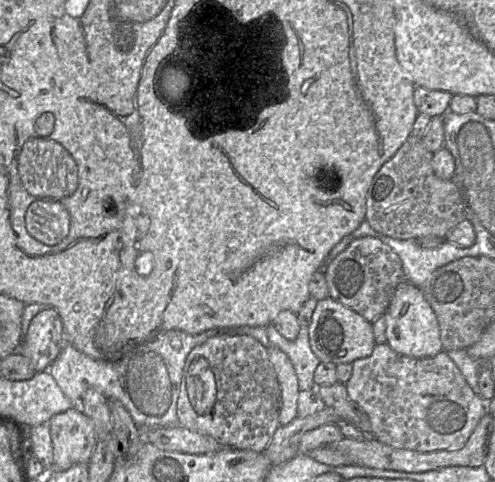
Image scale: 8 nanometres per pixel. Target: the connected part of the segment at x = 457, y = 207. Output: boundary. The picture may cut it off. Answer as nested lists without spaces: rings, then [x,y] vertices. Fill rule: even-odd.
[[[410,135],[394,156],[375,174],[366,196],[365,220],[376,232],[394,239],[420,239],[427,236],[445,239],[451,229],[466,219],[461,193],[451,180],[436,176],[432,167],[433,154],[427,149],[422,138]]]

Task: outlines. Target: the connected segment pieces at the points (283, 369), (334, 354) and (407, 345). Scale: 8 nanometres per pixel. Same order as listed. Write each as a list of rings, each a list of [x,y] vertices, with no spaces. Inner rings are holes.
[[[271,345],[268,355],[272,362],[281,389],[281,406],[279,412],[279,424],[287,425],[298,415],[298,378],[289,357],[277,346]]]
[[[331,297],[318,300],[308,329],[311,349],[322,362],[353,363],[369,357],[376,346],[372,323]]]
[[[407,280],[397,286],[384,314],[386,343],[399,354],[412,358],[431,358],[443,350],[438,319],[422,290]]]

